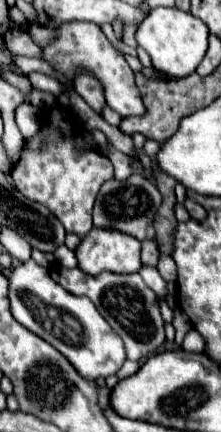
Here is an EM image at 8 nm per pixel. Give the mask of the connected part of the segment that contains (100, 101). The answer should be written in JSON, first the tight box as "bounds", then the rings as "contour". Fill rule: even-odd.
{"bounds":[75,74,105,114],"contour":[[[77,74],[77,78],[75,78],[75,90],[77,90],[77,94],[97,112],[97,114],[101,114],[101,110],[103,110],[103,106],[105,106],[105,98],[101,96],[101,86],[97,86],[97,80],[93,80],[91,76],[87,76],[87,74]]]}

